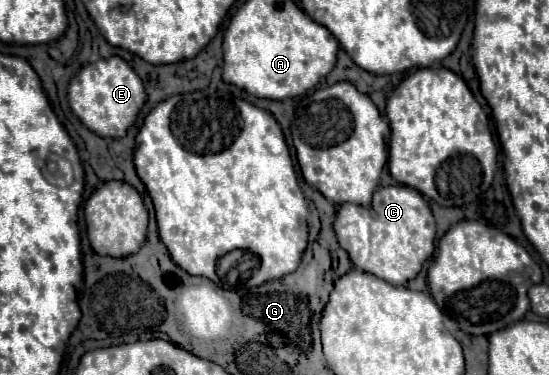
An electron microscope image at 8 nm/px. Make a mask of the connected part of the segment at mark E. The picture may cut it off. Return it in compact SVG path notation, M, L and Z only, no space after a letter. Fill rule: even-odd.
M110 56L98 62L86 64L70 80L68 100L74 114L92 132L104 138L120 138L120 136L126 136L126 130L136 120L142 104L146 101L146 90L138 74L120 56Z

